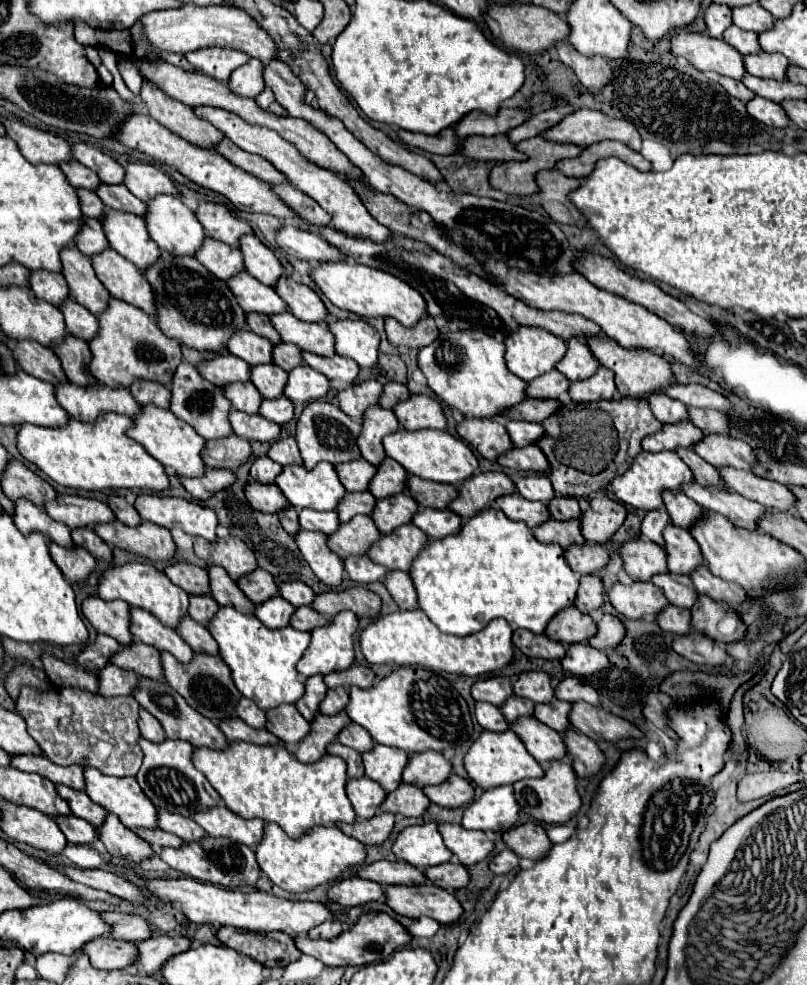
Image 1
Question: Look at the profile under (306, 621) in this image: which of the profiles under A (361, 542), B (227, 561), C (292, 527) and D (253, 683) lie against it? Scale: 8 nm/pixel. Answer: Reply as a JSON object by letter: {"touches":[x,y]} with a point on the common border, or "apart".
{"A":"apart","B":"apart","C":"apart","D":{"touches":[299,630]}}

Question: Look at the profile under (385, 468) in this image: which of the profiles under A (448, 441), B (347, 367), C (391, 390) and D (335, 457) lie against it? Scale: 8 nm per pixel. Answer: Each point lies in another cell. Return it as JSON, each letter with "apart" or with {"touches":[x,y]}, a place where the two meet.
{"A":{"touches":[399,463]},"B":"apart","C":"apart","D":"apart"}

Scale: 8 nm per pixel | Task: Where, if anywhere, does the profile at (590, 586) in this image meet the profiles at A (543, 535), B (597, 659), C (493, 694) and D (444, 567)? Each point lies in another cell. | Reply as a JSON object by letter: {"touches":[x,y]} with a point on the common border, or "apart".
{"A":"apart","B":"apart","C":"apart","D":{"touches":[577,590]}}

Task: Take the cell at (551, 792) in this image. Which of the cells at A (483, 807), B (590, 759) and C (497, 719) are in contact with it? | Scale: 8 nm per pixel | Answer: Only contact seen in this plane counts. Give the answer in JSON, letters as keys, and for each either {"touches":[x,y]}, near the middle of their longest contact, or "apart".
{"A":{"touches":[515,798]},"B":{"touches":[572,768]},"C":"apart"}

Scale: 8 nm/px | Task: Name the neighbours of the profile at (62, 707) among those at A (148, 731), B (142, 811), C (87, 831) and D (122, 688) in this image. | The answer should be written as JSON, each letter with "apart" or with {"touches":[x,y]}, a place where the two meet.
{"A":{"touches":[137,723]},"B":{"touches":[108,774]},"C":"apart","D":{"touches":[115,696]}}

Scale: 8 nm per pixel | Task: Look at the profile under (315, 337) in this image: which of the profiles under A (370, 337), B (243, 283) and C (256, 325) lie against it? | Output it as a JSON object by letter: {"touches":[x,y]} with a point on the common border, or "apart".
{"A":{"touches":[332,335]},"B":{"touches":[279,312]},"C":{"touches":[275,329]}}

